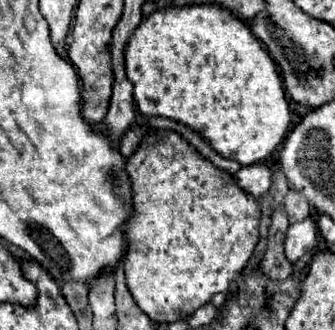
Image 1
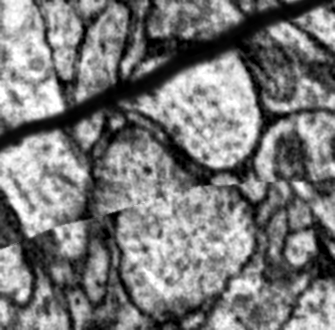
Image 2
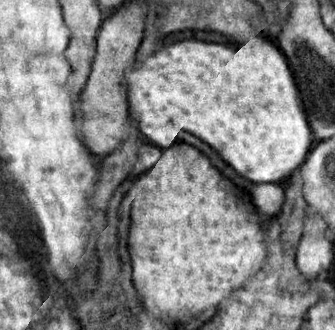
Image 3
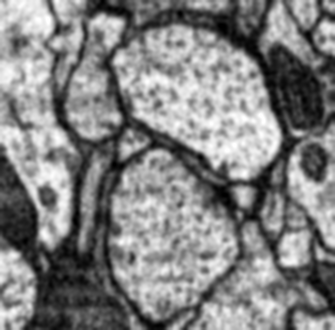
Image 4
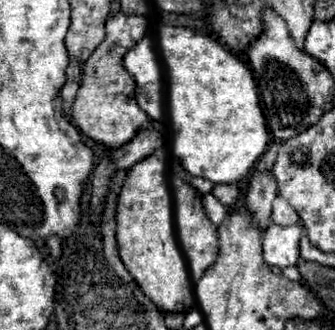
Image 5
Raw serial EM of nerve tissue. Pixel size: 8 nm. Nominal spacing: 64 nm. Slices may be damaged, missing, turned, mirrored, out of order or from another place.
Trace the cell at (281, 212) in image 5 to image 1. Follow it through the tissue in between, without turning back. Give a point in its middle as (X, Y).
(297, 207)

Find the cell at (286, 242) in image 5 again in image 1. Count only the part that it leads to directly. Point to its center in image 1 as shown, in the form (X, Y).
(301, 238)

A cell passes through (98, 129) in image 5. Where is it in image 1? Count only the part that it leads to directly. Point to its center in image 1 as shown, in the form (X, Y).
(101, 9)

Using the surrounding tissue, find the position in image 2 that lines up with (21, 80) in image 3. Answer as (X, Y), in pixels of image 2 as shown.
(6, 90)

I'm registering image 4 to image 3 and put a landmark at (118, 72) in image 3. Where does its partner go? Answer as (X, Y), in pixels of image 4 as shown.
(106, 58)

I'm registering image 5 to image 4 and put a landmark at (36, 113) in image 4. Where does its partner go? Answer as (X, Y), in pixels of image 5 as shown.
(46, 112)

